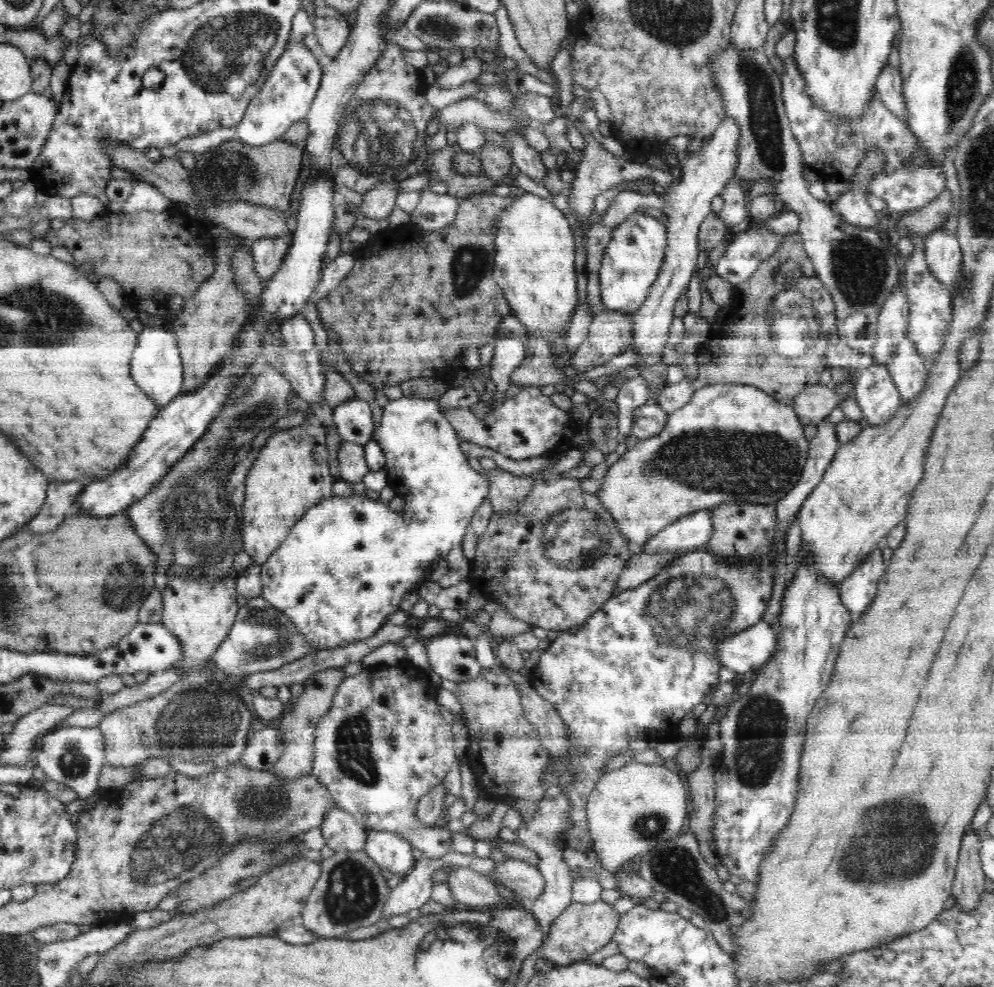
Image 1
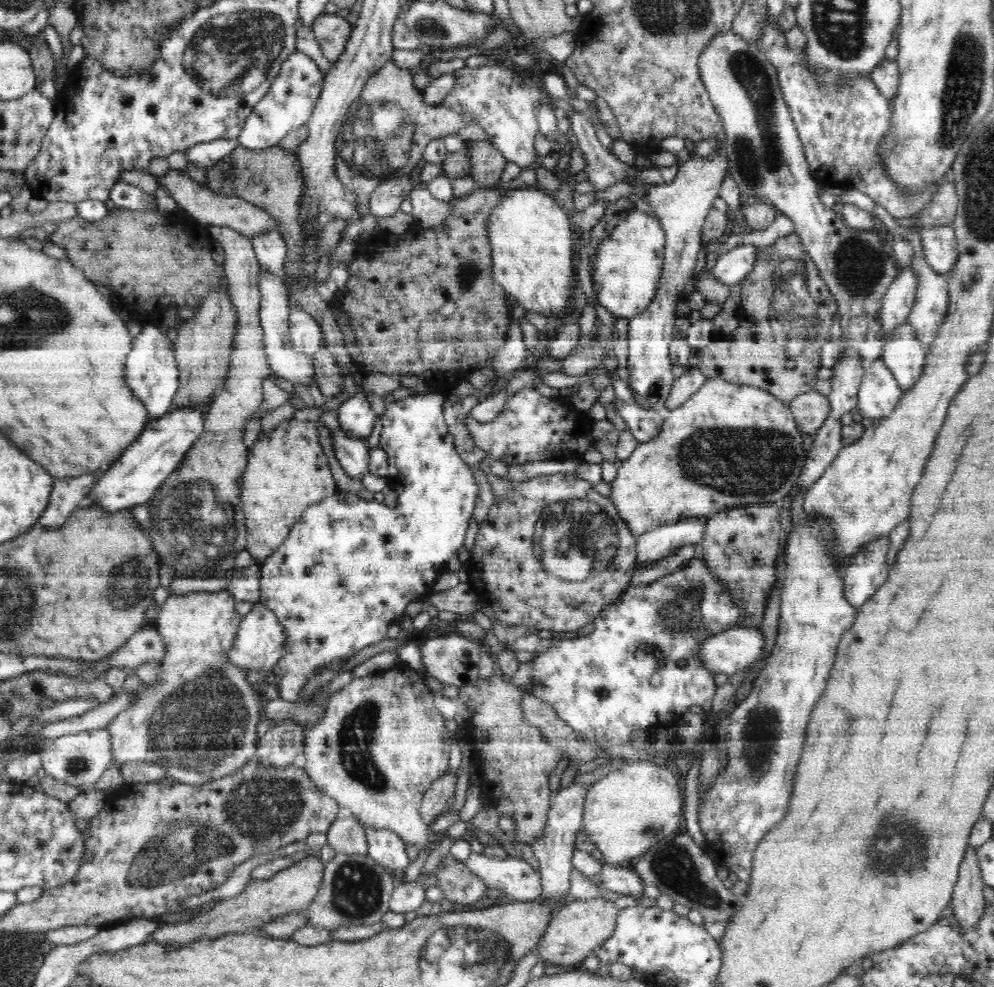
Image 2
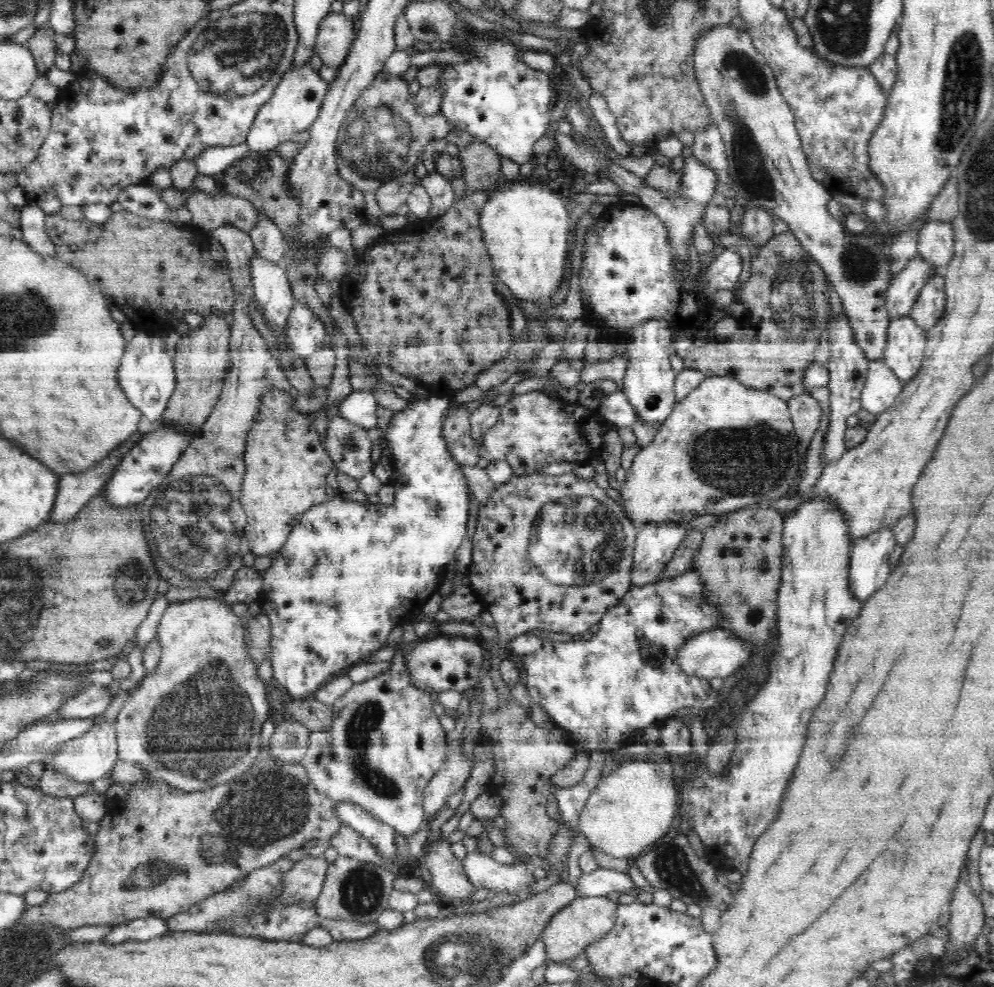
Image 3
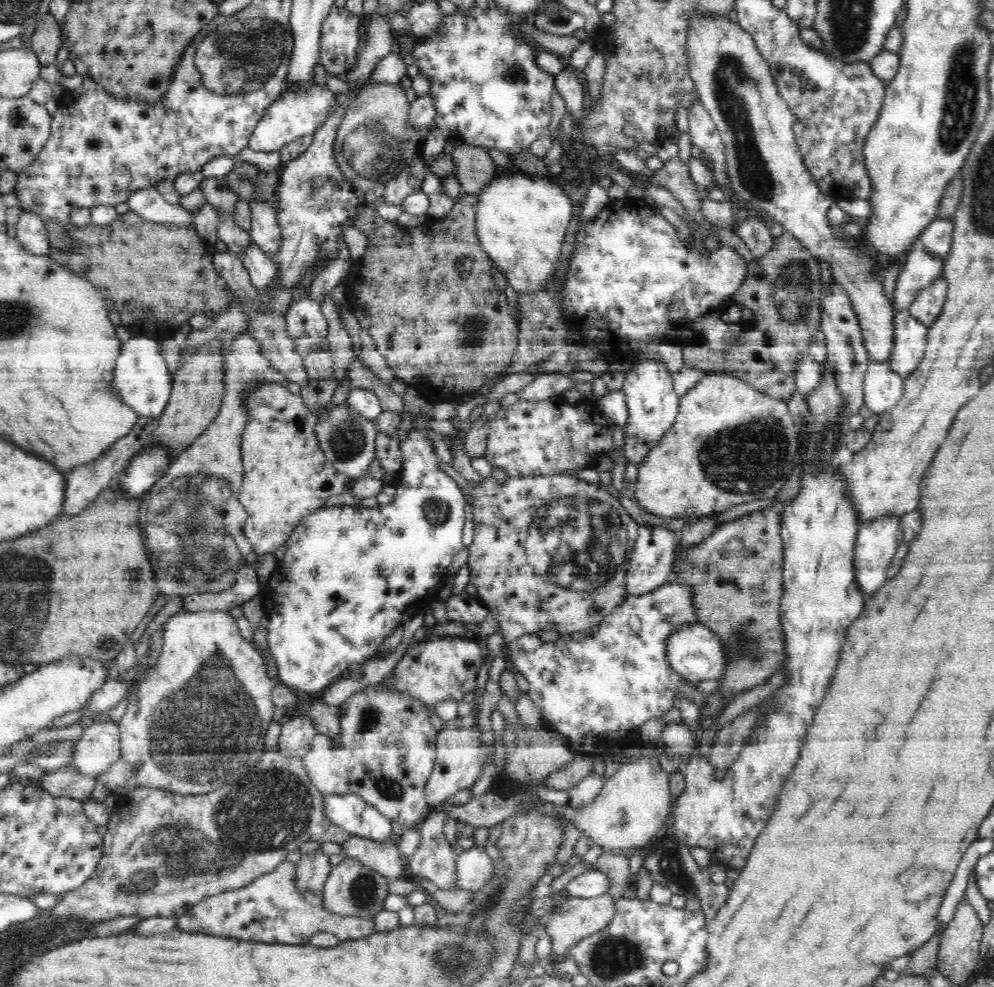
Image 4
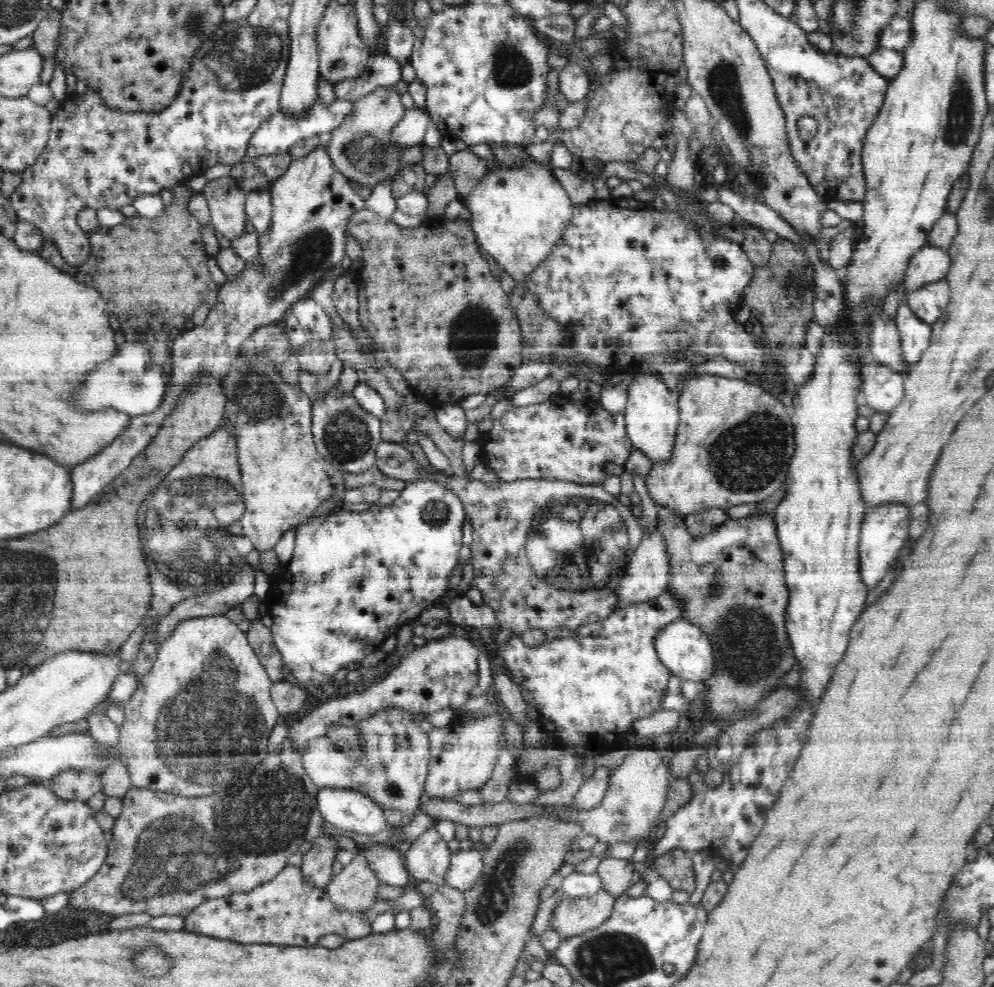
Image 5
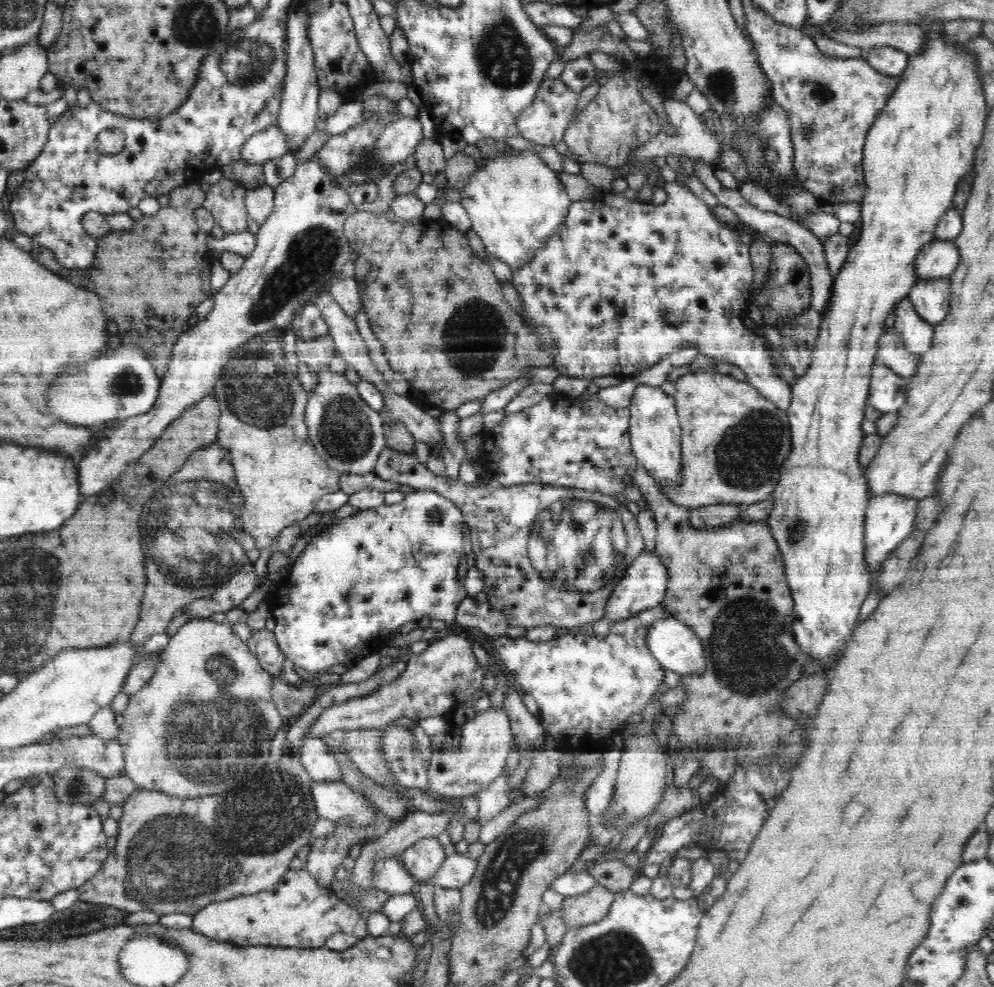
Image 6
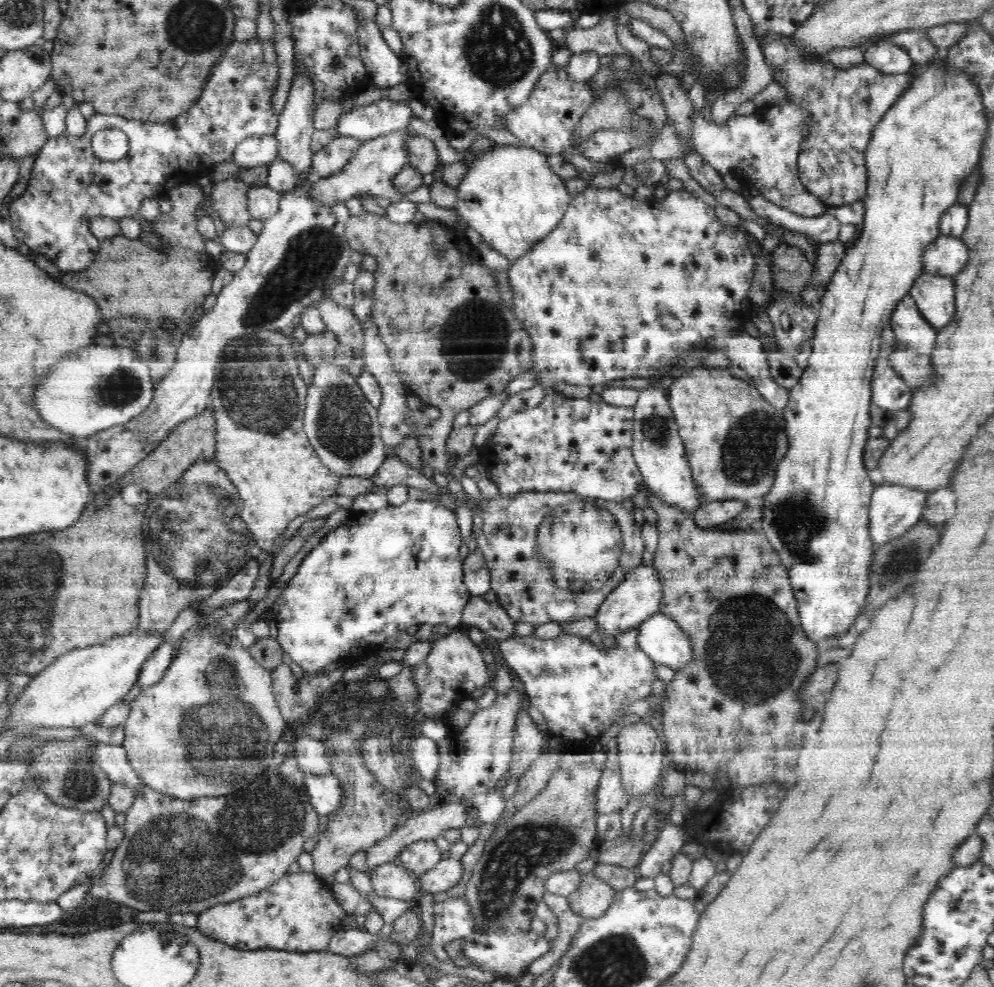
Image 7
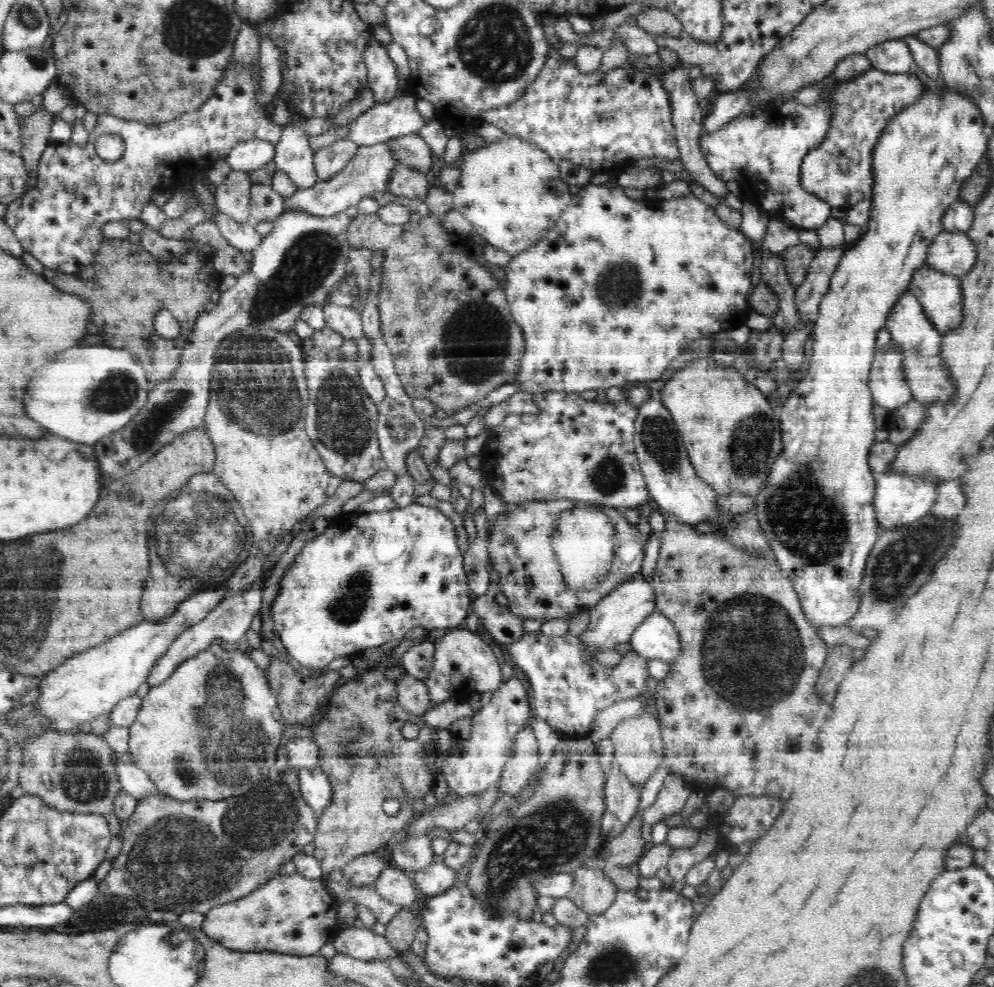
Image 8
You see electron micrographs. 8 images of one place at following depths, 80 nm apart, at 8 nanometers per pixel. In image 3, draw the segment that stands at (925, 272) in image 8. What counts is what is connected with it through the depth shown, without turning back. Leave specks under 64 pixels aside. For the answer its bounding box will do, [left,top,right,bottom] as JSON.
[908,272,945,331]

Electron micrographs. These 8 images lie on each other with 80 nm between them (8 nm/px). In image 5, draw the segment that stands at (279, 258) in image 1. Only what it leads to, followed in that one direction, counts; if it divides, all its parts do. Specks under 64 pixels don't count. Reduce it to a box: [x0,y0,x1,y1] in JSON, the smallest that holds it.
[245,189,273,235]

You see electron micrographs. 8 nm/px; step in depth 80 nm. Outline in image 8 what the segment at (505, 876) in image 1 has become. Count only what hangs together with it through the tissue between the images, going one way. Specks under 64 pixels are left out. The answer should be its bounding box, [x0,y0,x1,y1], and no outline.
[411,863,457,896]

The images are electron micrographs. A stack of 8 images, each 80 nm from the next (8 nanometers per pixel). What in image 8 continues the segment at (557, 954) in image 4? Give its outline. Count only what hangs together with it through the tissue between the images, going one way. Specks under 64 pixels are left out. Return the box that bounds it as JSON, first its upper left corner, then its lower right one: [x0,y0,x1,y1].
[567,866,617,914]

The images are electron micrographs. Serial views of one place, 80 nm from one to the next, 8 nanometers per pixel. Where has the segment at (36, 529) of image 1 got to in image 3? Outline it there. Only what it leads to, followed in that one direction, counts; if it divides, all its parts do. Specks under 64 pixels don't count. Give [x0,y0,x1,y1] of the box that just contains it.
[50,415,162,524]

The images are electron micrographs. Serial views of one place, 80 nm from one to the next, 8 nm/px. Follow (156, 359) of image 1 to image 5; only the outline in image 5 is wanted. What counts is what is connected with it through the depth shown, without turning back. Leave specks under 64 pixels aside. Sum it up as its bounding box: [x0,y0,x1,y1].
[76,342,166,417]

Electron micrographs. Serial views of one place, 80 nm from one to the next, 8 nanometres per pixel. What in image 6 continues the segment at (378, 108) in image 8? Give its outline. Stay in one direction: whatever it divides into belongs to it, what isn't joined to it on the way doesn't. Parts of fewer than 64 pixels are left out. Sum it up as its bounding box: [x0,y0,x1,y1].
[315,101,365,136]

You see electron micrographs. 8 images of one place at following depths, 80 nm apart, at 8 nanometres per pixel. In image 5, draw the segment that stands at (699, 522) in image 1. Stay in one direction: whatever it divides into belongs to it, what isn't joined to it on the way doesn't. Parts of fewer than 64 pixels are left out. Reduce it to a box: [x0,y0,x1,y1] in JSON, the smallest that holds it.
[616,529,670,609]

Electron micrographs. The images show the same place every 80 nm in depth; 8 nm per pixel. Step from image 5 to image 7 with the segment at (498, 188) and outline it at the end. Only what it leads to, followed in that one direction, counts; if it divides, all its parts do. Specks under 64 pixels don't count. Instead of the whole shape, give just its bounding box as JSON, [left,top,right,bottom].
[454,144,572,263]

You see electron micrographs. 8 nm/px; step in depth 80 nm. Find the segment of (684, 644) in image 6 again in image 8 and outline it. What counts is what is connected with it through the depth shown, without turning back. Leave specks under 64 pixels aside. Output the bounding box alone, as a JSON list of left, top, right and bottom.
[631,610,680,663]

